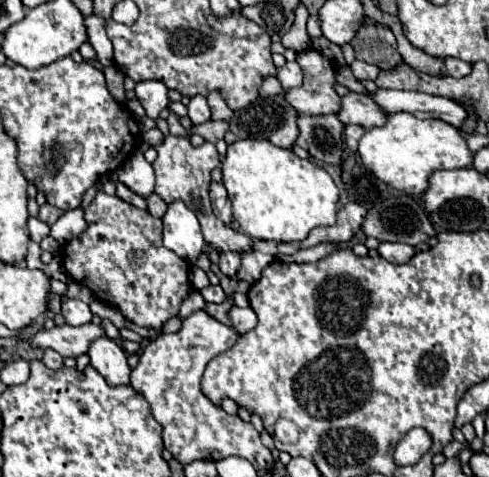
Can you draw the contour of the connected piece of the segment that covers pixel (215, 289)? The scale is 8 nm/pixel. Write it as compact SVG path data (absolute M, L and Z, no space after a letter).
M209 285L209 287L201 289L199 293L203 295L203 299L205 299L207 303L223 303L223 301L225 301L225 293L223 293L221 285Z

